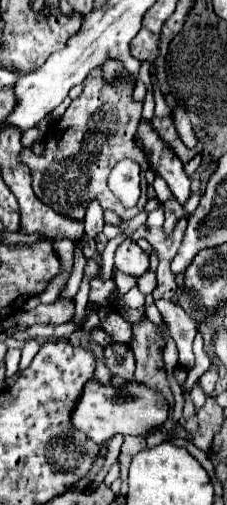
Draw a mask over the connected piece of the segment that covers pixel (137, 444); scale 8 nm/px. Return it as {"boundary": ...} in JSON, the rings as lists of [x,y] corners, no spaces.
{"boundary":[[[128,436],[122,444],[122,452],[120,452],[120,478],[122,482],[126,482],[128,478],[128,462],[134,454],[138,454],[138,450],[142,450],[144,446],[144,436]]]}

